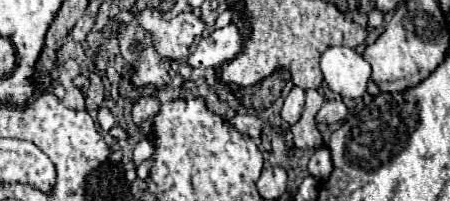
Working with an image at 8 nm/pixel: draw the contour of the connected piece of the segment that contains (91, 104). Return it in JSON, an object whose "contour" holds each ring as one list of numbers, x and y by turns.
{"contour":[[92,72,89,76,90,87,86,91,86,109,88,111,98,111,98,107,102,105,104,101,104,89,102,89,102,83,100,83,100,77,95,72]]}

